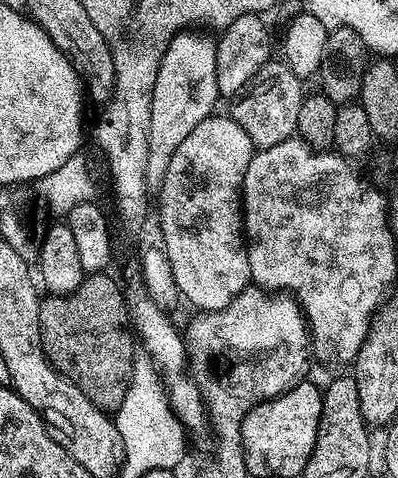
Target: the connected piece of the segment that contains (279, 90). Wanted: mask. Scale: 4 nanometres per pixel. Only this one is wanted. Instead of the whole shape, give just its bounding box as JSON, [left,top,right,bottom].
[232,61,303,148]

